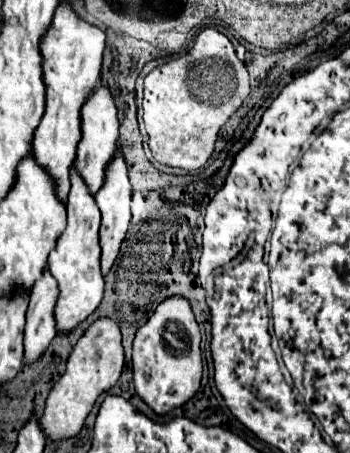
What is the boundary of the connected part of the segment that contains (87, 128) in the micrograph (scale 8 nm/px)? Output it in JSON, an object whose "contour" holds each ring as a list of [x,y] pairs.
{"contour":[[[102,84],[94,90],[92,98],[82,106],[82,140],[78,144],[78,174],[90,186],[90,192],[96,196],[96,192],[102,188],[102,182],[106,178],[106,166],[112,162],[114,152],[118,150],[118,116],[116,116],[116,106],[110,96],[110,90]]]}

